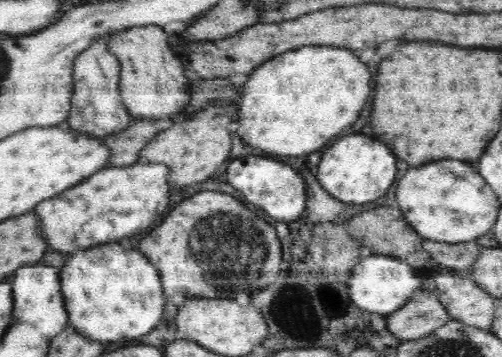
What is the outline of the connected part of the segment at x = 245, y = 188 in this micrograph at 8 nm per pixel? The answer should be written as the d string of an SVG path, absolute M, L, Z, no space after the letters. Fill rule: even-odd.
M241 157L231 161L226 169L229 171L229 183L235 189L239 189L251 203L257 203L267 215L279 221L293 221L299 215L303 215L307 207L307 186L303 177L297 171L293 171L289 165L279 163L275 159L255 157L249 161L247 157Z

